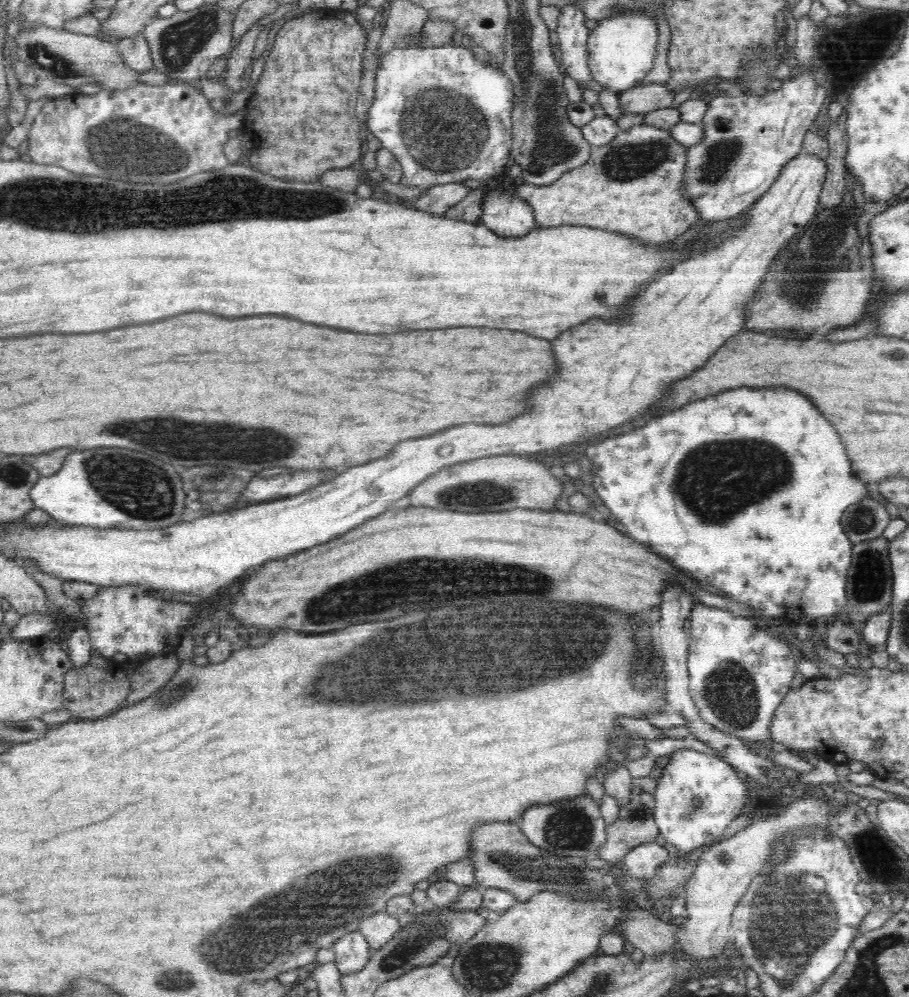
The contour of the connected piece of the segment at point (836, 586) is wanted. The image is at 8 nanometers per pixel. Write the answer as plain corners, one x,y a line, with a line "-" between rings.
736,390
736,394
720,394
720,398
706,398
704,402
694,402
692,406
684,406
684,410
676,410
676,414
664,414
664,418
656,418
656,422
648,422
648,426
642,426
640,430
632,430
632,434
622,434
620,438
606,438
606,440
602,440
598,444
592,444
592,446
588,446
585,454
592,461
594,473
592,484
598,496
602,499
604,506
611,512
611,515
626,526
627,535
632,540
652,548
658,555
670,558
669,561
674,562
678,569
690,572
694,580
701,581
701,583
708,582
710,592
727,594
733,600
744,602
748,607
760,611
764,617
782,620
784,624
804,622
812,625
815,622
824,622
824,618
840,619
845,616
845,611
848,610
848,591
846,590
848,572
852,562
853,542
849,540
846,532
844,532
840,520
843,518
844,510
847,510
848,506
856,505
856,502
861,502
864,498
870,497
870,492
866,489
866,483
852,476
848,456
844,454
844,446
840,446
840,438
836,438
836,432
832,430
832,426
828,426
828,422
824,422
824,418
820,418
820,414
816,414
816,410
812,410
812,406
808,406
808,402
804,402
804,398
796,398
796,394
784,394
784,390
772,390
772,394
752,394
752,390

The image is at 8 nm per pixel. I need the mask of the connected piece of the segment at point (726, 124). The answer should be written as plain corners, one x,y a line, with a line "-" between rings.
799,71
783,81
780,90
764,96
739,93
710,100
701,122
704,141
687,148
692,154
692,194
704,206
699,220
732,218
768,193
785,166
802,152
804,136
813,127
826,95
812,73

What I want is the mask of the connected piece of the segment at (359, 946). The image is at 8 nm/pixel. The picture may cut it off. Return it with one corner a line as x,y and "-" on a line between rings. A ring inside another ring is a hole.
350,931
333,944
334,963
343,974
360,972
371,960
371,946
367,938
358,931

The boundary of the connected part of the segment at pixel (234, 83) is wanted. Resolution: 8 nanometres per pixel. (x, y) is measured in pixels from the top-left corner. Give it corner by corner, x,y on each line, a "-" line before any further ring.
256,20
254,26
240,38
240,42
233,46
228,52
227,67
223,73
224,86
229,88
231,92
240,92
242,88
245,88
244,84
240,81
246,67
252,59
252,53
254,52
254,42
258,40
258,34
264,26
260,25

